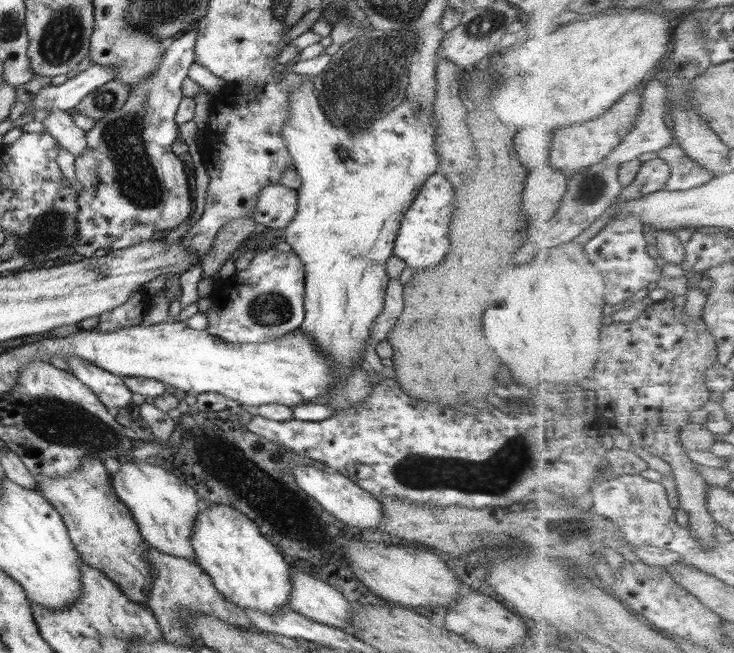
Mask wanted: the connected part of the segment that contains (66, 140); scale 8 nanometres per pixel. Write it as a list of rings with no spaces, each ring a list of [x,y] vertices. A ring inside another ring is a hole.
[[[48,107],[46,112],[48,112],[48,116],[42,120],[46,133],[53,136],[58,144],[74,156],[82,155],[88,142],[86,142],[84,130],[78,128],[74,123],[74,115],[56,107]]]

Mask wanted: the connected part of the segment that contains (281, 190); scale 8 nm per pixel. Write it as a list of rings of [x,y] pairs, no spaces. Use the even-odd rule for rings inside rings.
[[[272,183],[258,191],[256,209],[252,219],[259,222],[263,228],[286,228],[294,219],[298,209],[298,194],[296,190]]]

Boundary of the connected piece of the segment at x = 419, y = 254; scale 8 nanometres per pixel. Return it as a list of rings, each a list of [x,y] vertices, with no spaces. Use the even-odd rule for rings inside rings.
[[[434,173],[426,179],[416,198],[404,213],[394,241],[394,255],[401,258],[412,270],[430,268],[444,261],[450,251],[450,219],[454,213],[454,183]]]

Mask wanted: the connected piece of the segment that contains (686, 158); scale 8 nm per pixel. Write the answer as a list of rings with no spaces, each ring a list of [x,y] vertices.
[[[680,144],[669,146],[658,154],[672,167],[673,173],[667,186],[671,191],[700,188],[718,175],[694,160]]]

